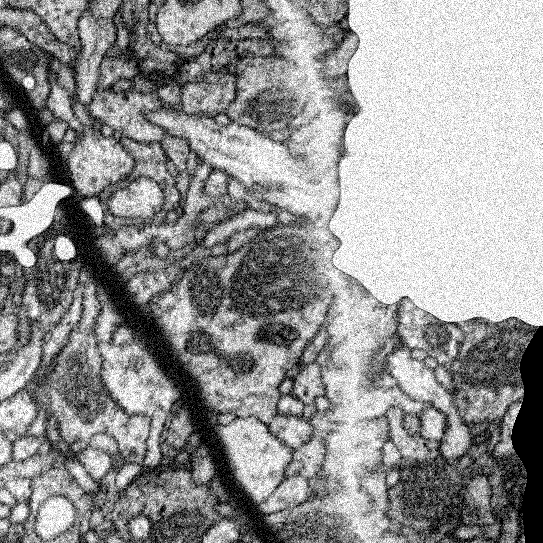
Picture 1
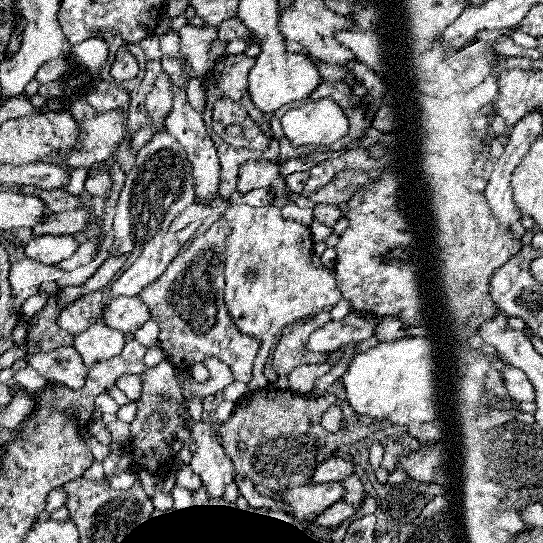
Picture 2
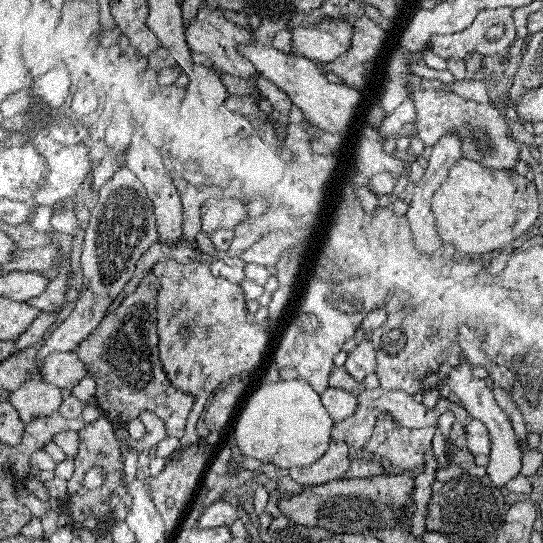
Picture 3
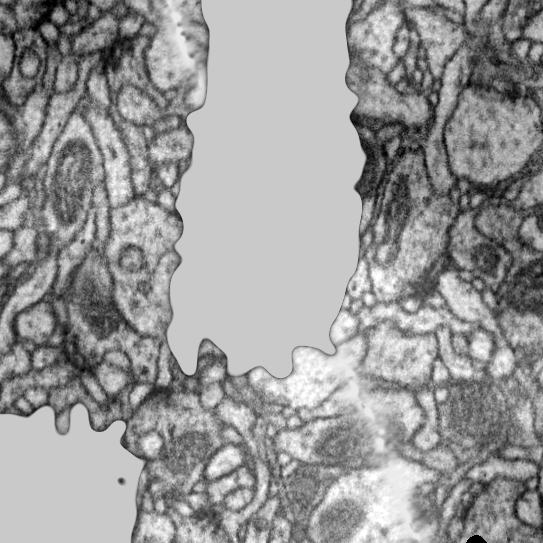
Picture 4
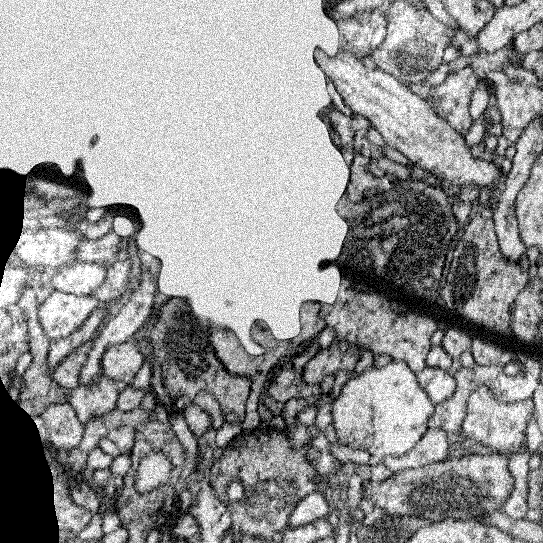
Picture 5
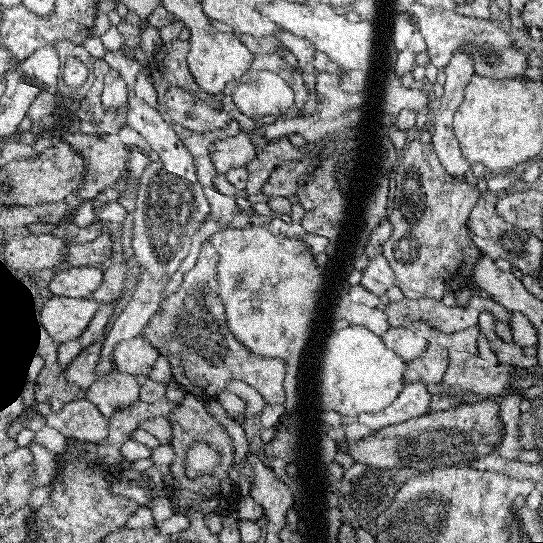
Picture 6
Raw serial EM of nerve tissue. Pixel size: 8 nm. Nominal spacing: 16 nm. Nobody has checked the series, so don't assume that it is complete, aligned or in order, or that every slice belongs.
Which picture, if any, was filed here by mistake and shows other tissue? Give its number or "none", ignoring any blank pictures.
none

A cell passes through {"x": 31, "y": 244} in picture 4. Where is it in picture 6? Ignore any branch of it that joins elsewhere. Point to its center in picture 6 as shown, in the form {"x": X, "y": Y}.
{"x": 116, "y": 279}

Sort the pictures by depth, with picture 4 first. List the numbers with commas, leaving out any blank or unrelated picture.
4, 1, 5, 6, 3, 2

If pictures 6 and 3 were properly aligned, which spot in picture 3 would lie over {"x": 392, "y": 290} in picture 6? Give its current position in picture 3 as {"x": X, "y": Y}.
{"x": 370, "y": 377}

